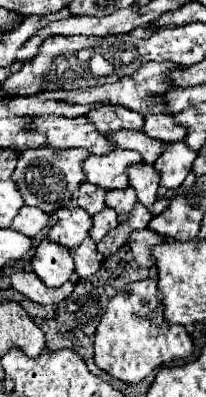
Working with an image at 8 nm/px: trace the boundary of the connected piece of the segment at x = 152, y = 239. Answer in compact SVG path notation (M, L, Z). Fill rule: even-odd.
M145 228L145 230L137 230L129 236L129 248L135 256L135 262L139 266L145 266L145 268L151 268L155 262L153 262L153 256L151 256L151 248L155 244L163 242L163 236Z

